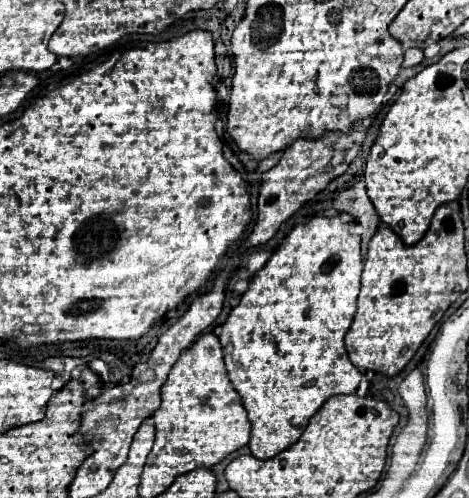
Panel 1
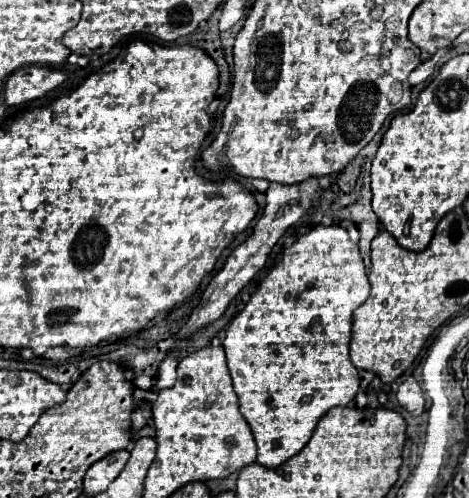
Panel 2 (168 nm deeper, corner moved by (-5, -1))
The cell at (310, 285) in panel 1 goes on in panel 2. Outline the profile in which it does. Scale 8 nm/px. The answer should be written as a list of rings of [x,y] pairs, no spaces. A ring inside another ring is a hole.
[[[317,225],[311,228],[309,233],[305,233],[303,237],[299,237],[291,247],[287,247],[283,251],[283,257],[279,263],[275,263],[275,267],[269,271],[269,275],[263,279],[263,283],[259,285],[259,289],[251,295],[249,303],[243,307],[243,311],[229,323],[227,327],[227,335],[225,335],[225,341],[223,341],[223,349],[227,353],[227,365],[229,365],[229,373],[233,377],[233,387],[235,387],[235,393],[239,397],[239,405],[241,405],[241,413],[243,417],[247,419],[253,435],[255,435],[255,441],[257,441],[257,463],[265,465],[265,467],[277,467],[281,465],[283,461],[287,461],[289,457],[293,457],[295,453],[299,453],[317,421],[331,409],[331,407],[337,407],[337,405],[349,405],[353,403],[357,391],[359,391],[359,371],[355,369],[355,365],[351,363],[349,359],[349,339],[351,339],[351,325],[353,325],[353,311],[369,297],[369,279],[367,279],[367,273],[365,273],[365,265],[363,265],[363,259],[359,255],[359,247],[349,239],[347,235],[347,229],[343,229],[341,225]]]

